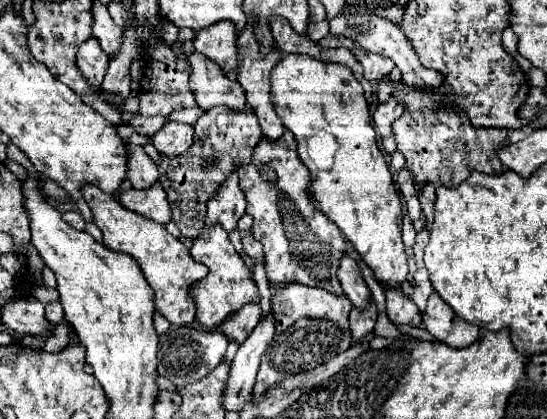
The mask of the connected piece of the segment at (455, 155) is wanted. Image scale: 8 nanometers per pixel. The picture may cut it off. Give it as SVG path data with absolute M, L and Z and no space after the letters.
M417 110L417 112L403 112L399 120L393 122L393 134L397 142L397 150L403 152L405 156L405 166L411 168L413 178L415 178L415 188L417 196L421 202L421 208L427 216L427 212L433 210L433 200L435 200L435 188L439 186L455 186L463 180L467 180L471 170L479 170L485 174L501 174L503 166L497 158L497 150L505 146L523 140L521 130L505 130L505 134L495 134L501 132L501 128L471 128L469 118L461 110Z

